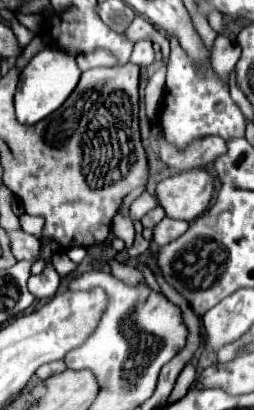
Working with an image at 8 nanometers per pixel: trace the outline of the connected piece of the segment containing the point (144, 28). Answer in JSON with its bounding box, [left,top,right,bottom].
[126,16,166,44]

